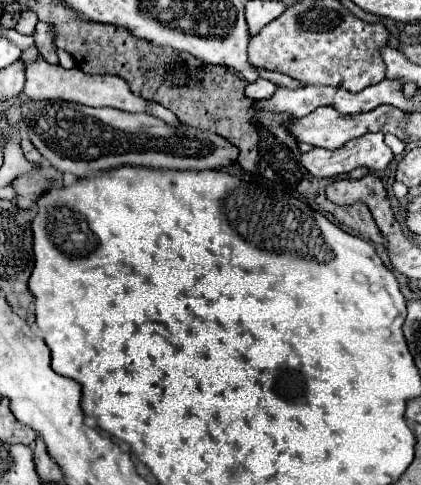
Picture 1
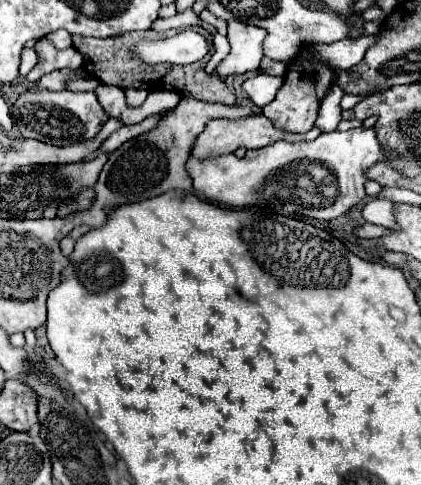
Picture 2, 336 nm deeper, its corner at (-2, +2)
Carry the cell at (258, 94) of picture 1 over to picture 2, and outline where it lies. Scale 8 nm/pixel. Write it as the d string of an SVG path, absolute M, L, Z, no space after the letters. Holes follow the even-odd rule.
M256 74L256 76L252 76L252 78L248 78L248 80L244 82L244 92L248 94L248 98L250 98L256 106L264 108L266 104L270 104L270 102L274 100L274 96L276 96L276 92L280 90L282 82L284 82L284 78L280 78L280 76L276 78L276 76Z

